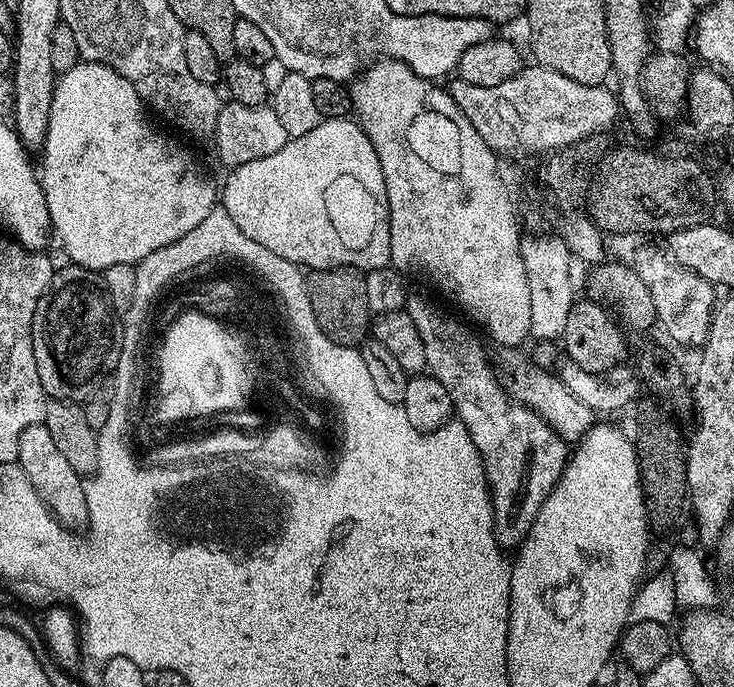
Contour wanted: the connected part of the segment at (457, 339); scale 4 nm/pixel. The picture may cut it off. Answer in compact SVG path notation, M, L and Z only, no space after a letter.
M415 298L407 301L406 311L414 326L418 326L418 334L422 334L422 346L426 346L427 371L434 378L438 378L442 386L446 386L446 394L450 394L455 415L460 423L468 427L470 438L484 460L484 473L488 479L488 488L492 491L492 517L496 540L505 550L519 549L530 526L536 521L542 502L556 487L560 475L568 465L569 445L564 445L567 444L565 437L557 433L535 408L517 402L504 388L500 389L500 384L492 373L492 364L480 345L481 337L463 319L455 320L454 317L439 312L434 305Z

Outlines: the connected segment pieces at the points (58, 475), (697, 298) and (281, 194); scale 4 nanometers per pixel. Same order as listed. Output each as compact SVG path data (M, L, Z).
M43 422L34 426L26 426L18 438L18 454L16 455L18 467L26 474L30 486L38 494L38 498L52 515L69 530L80 530L88 523L88 507L86 506L86 496L84 494L84 480L81 473L66 462L66 458L58 446L54 446L54 438L50 438L50 430L46 430Z
M644 248L634 261L637 274L642 282L646 282L650 298L654 298L659 327L664 327L669 338L680 344L703 345L708 339L708 323L712 321L712 310L718 299L717 289L706 278L694 274L689 268L681 268L671 255L661 252L656 248Z
M321 119L320 124L310 130L310 134L288 139L278 154L254 158L231 169L227 175L224 188L222 184L222 206L230 214L234 226L238 226L246 238L254 238L258 246L274 250L278 258L288 259L290 263L308 270L389 267L392 255L386 182L378 154L374 154L370 138L355 119Z

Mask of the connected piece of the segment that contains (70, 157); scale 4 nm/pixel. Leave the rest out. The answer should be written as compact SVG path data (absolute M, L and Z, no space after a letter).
M81 62L76 64L69 72L63 73L56 81L56 88L52 92L50 102L50 122L48 133L44 139L42 155L44 155L44 169L39 169L38 175L40 185L44 188L46 206L50 210L50 218L55 235L60 235L64 243L64 252L71 263L77 264L80 268L91 268L103 270L110 266L119 264L139 264L146 254L154 254L154 250L162 250L162 246L170 246L170 242L178 242L182 234L190 234L198 222L206 222L206 218L218 204L218 188L212 185L212 180L200 169L196 156L188 148L183 148L176 140L167 140L150 121L144 117L146 105L144 100L134 90L134 86L122 74L118 74L110 66L105 64L90 64Z

